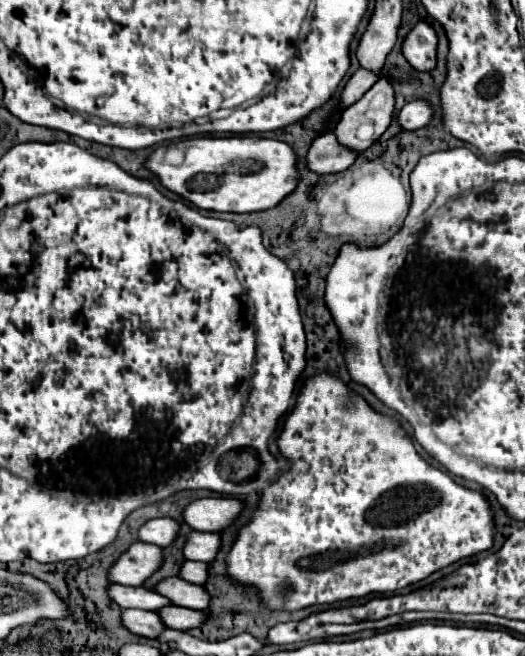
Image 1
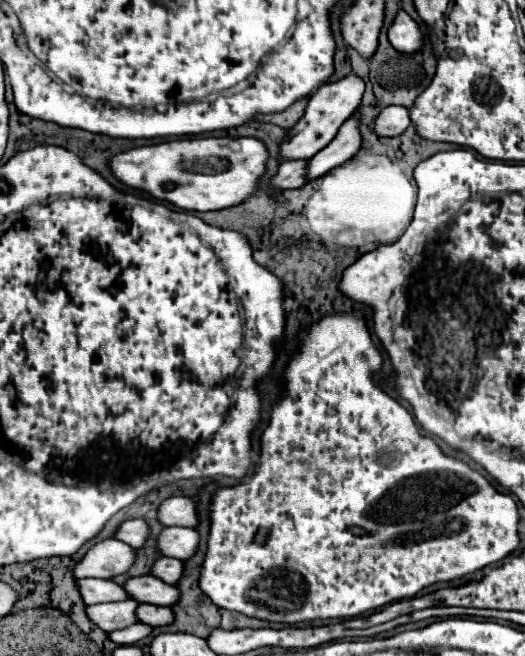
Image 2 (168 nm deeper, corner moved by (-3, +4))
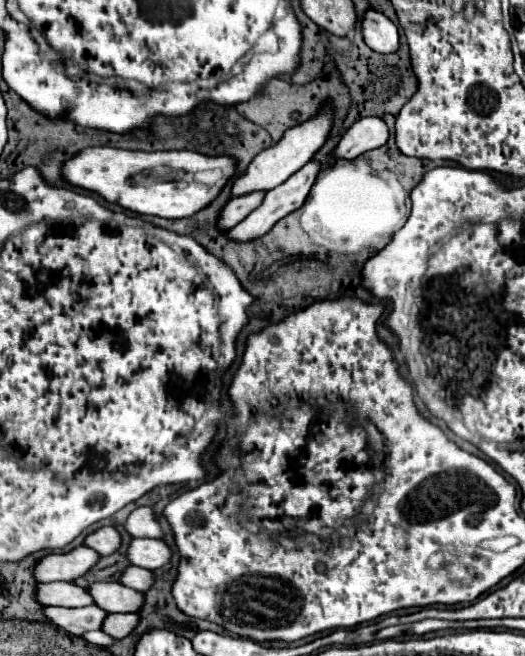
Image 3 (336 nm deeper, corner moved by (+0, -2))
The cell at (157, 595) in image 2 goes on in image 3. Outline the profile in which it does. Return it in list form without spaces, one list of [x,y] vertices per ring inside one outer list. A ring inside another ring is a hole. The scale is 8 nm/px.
[[[95,582],[89,588],[95,606],[113,614],[113,612],[137,612],[143,602],[143,594],[137,590],[127,590],[119,582]]]

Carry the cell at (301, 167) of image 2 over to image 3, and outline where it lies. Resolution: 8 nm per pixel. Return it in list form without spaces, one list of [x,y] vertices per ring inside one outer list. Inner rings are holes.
[[[251,192],[239,198],[233,198],[225,204],[225,210],[221,212],[221,218],[217,218],[217,226],[221,226],[221,230],[229,230],[235,224],[239,224],[249,212],[253,212],[261,200],[263,200],[265,192]]]

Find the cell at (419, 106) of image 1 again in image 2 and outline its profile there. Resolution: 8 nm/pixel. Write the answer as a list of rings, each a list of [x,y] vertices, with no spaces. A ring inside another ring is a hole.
[[[386,106],[376,118],[374,130],[380,136],[400,136],[410,126],[410,110],[400,106]]]

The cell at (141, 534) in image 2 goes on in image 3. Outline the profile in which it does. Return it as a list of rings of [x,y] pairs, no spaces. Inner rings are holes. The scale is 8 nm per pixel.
[[[105,526],[105,528],[99,528],[93,534],[89,534],[83,540],[83,544],[89,546],[91,550],[95,550],[99,556],[109,556],[121,546],[121,536],[113,526]]]

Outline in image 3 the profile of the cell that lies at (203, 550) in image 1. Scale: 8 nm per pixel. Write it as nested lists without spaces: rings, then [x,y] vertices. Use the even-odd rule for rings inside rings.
[[[135,538],[129,542],[125,556],[127,556],[129,564],[133,564],[133,566],[139,566],[145,570],[157,570],[169,562],[171,550],[163,540]]]

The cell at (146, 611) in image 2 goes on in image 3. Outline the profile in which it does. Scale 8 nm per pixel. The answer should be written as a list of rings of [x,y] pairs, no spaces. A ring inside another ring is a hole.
[[[107,614],[101,630],[111,638],[119,640],[125,638],[137,626],[137,622],[139,622],[137,614]]]

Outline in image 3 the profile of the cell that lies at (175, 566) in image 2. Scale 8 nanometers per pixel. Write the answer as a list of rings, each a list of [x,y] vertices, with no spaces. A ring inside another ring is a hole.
[[[127,566],[119,580],[123,582],[123,586],[141,592],[141,590],[149,590],[149,586],[153,584],[153,572],[137,566]]]

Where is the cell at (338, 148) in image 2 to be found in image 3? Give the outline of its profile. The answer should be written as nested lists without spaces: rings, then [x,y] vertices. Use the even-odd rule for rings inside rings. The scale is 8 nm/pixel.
[[[311,160],[305,168],[301,168],[299,172],[295,172],[295,174],[293,174],[291,178],[287,178],[283,184],[279,184],[277,188],[265,192],[265,198],[263,198],[261,206],[257,206],[243,222],[239,222],[237,226],[233,226],[233,228],[229,230],[229,238],[233,238],[233,242],[251,242],[251,240],[257,240],[257,238],[265,236],[283,216],[287,216],[287,214],[291,214],[293,210],[297,210],[297,208],[303,206],[303,202],[305,202],[305,198],[307,198],[311,186],[313,186],[315,176],[317,176],[319,170],[321,170],[321,164],[315,162],[315,160]]]

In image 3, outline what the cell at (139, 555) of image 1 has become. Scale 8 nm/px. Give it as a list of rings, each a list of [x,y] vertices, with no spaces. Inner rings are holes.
[[[77,546],[65,554],[47,554],[35,564],[33,578],[37,582],[73,582],[75,578],[83,576],[97,560],[99,556],[87,546]]]

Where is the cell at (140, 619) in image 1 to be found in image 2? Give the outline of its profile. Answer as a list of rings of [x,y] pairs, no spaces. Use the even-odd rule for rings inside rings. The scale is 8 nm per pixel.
[[[136,600],[124,602],[108,602],[108,604],[94,604],[86,608],[88,618],[106,632],[114,632],[118,628],[128,628],[136,624]]]

